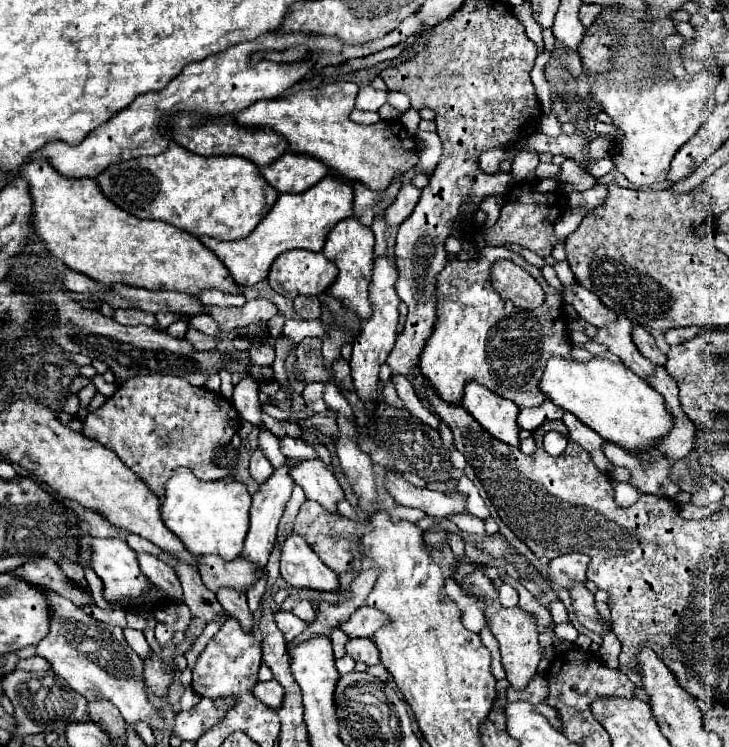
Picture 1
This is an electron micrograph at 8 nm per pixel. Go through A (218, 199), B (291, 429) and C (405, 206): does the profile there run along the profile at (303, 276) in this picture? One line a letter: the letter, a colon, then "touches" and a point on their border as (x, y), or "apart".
A: apart
B: apart
C: apart

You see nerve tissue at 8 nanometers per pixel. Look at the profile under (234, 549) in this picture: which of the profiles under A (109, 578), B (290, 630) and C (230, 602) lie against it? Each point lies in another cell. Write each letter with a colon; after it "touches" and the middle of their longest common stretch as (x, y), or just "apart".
A: apart
B: apart
C: apart

